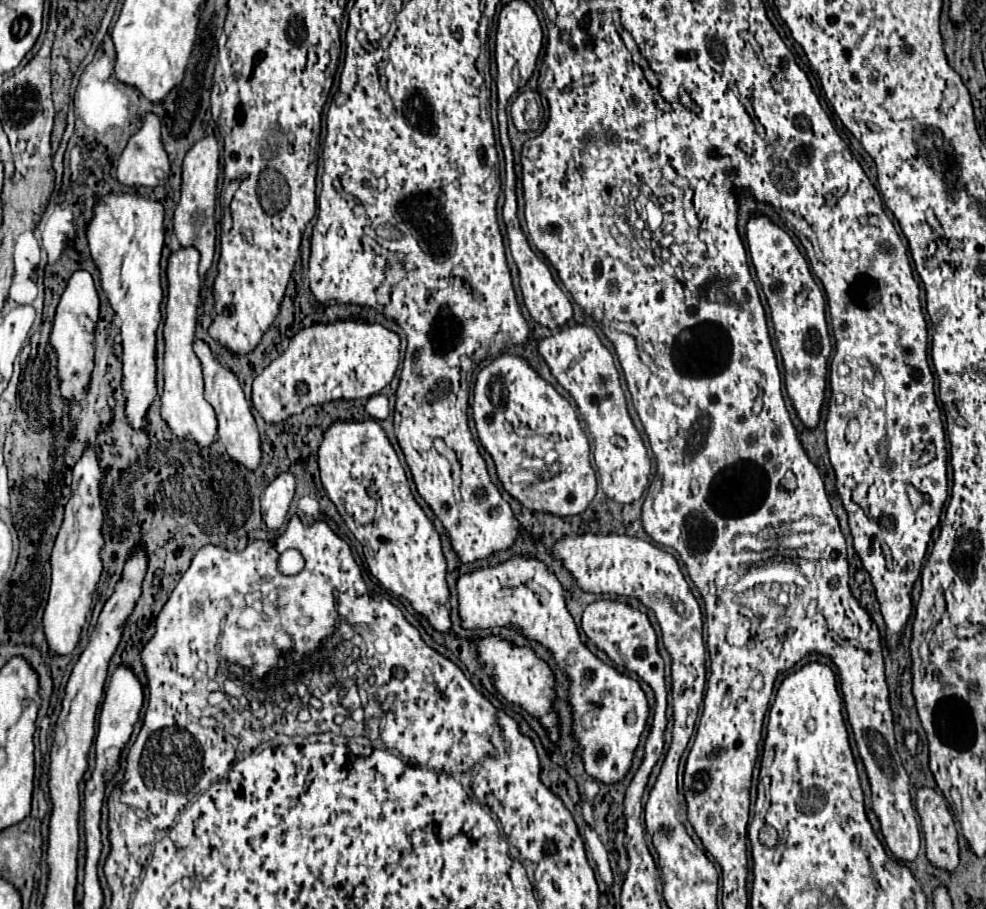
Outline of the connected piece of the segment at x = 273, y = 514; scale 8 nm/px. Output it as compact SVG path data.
M284 471L262 493L262 519L268 525L268 529L282 527L292 497L294 497L294 475L290 471Z

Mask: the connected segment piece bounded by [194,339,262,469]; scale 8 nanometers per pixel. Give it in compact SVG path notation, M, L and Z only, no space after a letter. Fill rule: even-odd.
M202 339L194 341L194 351L202 361L202 371L204 371L204 387L206 387L206 399L210 401L210 405L216 411L216 419L218 419L218 433L220 433L220 441L226 445L228 455L246 465L248 469L256 469L260 463L260 437L258 437L258 427L250 409L250 403L242 391L242 385L238 381L238 375L224 365L214 351L208 347L208 343L204 343Z

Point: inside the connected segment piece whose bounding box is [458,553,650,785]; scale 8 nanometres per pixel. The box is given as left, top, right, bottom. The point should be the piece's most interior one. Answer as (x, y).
(610, 709)

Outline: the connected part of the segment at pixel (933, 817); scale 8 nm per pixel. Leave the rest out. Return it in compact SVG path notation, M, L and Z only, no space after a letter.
M922 787L916 793L916 811L926 839L926 857L936 869L954 871L958 859L958 833L946 801L934 789Z

